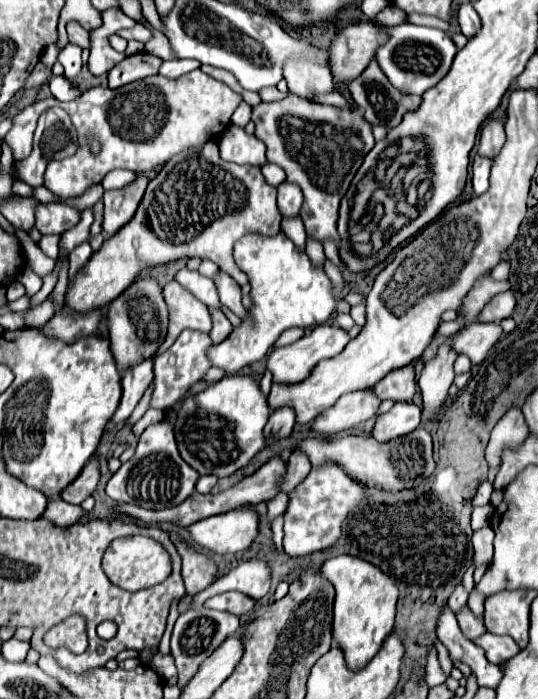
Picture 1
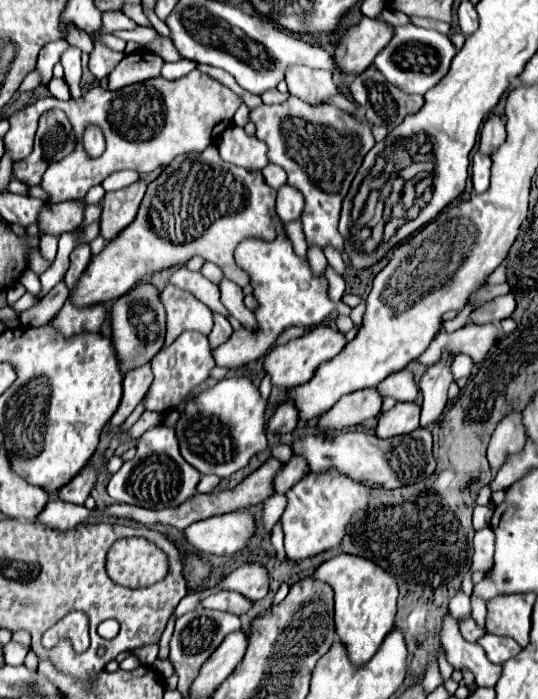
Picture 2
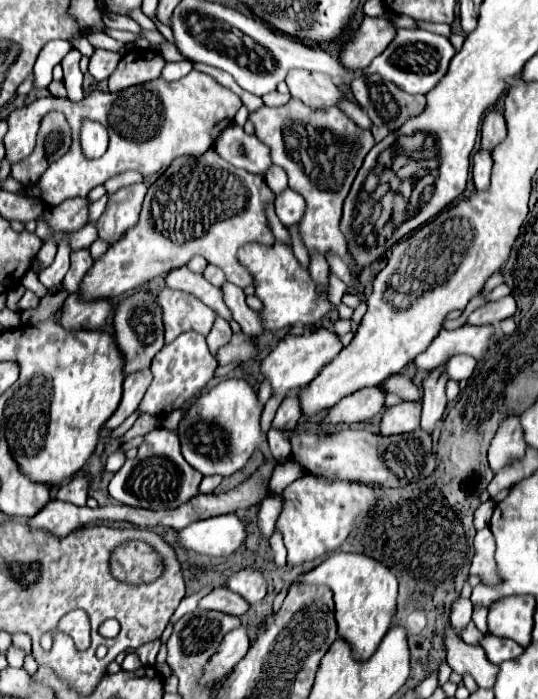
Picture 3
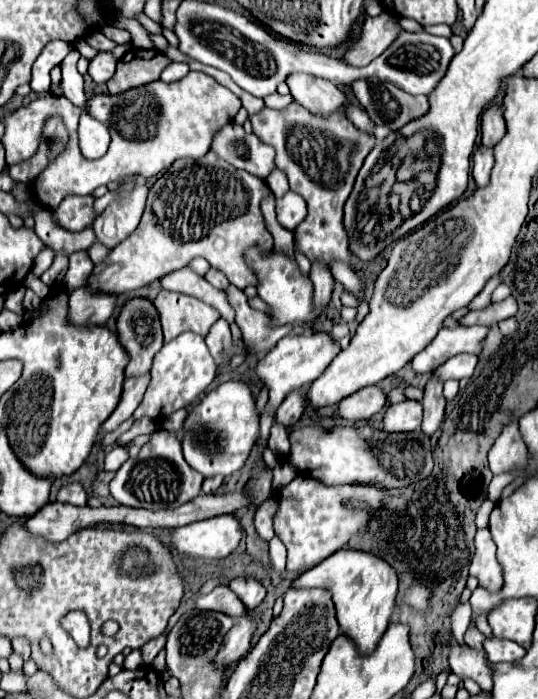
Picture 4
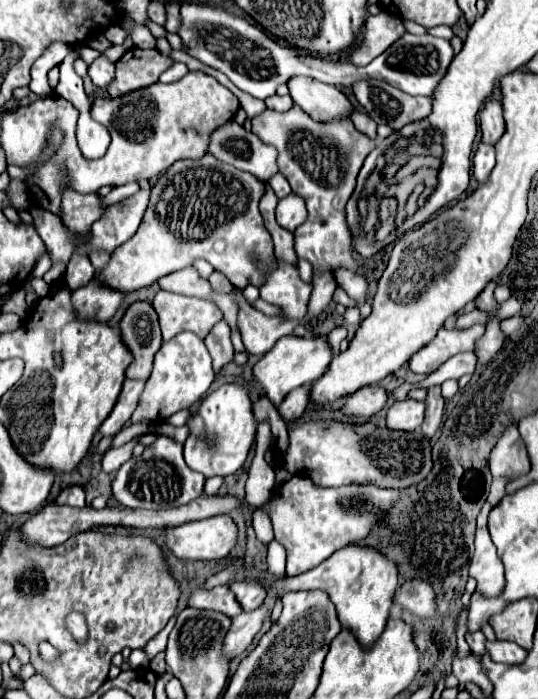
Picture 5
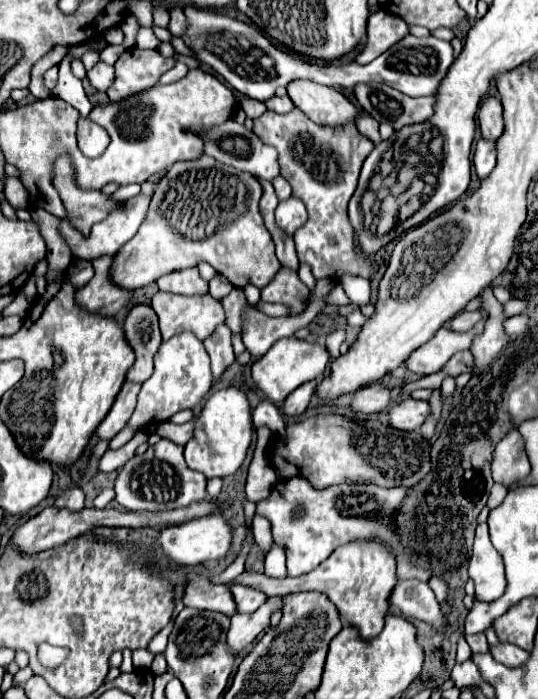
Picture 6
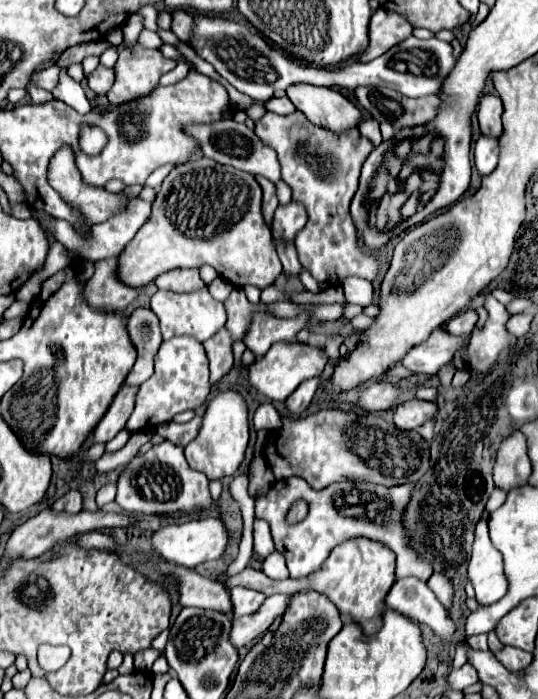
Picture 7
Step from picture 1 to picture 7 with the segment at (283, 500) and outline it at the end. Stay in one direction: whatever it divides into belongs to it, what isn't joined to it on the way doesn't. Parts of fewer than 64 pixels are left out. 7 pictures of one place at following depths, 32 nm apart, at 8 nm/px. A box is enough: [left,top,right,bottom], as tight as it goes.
[254,520,274,560]

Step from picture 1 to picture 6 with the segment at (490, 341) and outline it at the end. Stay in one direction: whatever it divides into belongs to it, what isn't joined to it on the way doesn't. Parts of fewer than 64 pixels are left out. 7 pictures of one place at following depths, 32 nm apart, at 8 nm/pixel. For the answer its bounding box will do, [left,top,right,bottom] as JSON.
[406,309,488,376]

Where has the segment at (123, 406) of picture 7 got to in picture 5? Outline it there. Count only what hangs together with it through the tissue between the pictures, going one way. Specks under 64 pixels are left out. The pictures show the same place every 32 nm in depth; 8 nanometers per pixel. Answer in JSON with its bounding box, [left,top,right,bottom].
[100,380,146,436]

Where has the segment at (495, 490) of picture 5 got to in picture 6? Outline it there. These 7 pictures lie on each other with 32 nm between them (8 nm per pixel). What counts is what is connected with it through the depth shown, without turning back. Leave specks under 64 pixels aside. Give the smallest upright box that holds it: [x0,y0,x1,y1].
[488,482,508,510]

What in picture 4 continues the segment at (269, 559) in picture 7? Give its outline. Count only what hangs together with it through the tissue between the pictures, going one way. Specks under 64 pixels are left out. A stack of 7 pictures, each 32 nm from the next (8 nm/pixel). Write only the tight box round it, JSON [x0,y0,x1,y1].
[270,536,286,570]

